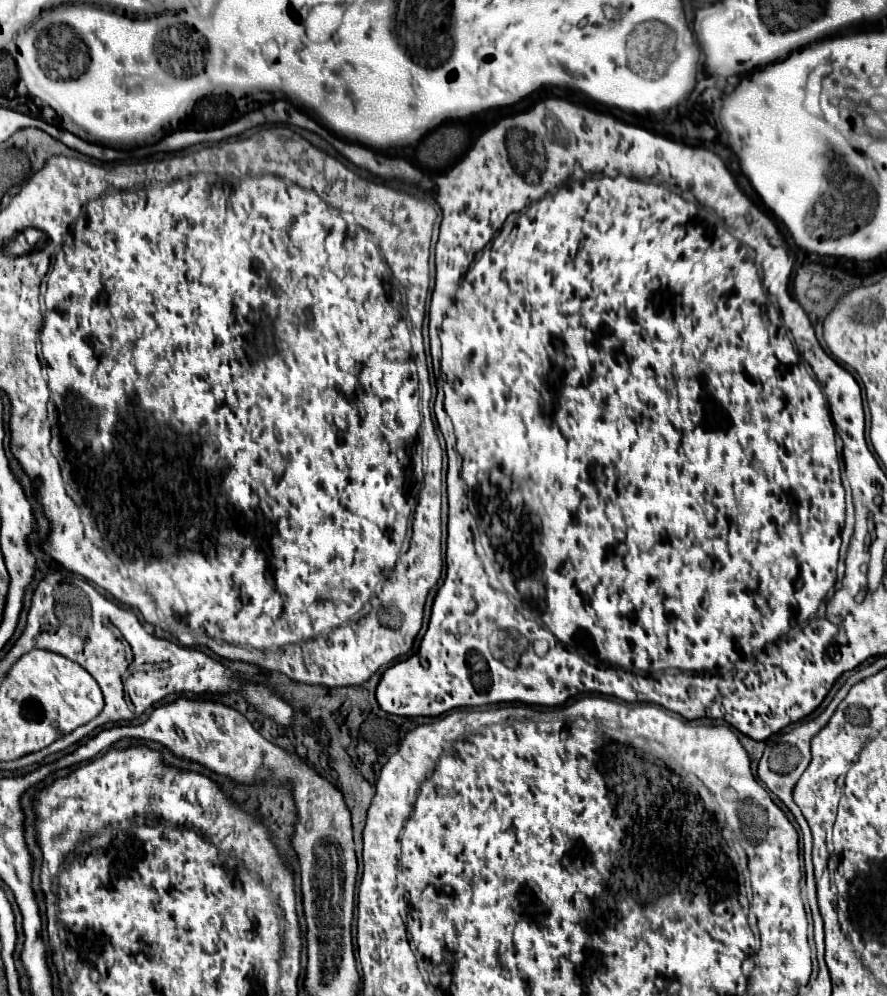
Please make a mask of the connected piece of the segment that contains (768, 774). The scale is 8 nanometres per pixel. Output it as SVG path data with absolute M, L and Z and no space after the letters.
M845 688L839 690L839 694L833 698L833 702L827 706L827 710L821 712L819 716L809 718L809 720L803 720L803 722L797 724L795 728L789 728L789 730L783 730L783 732L775 734L775 736L769 740L767 748L765 748L765 754L763 754L763 758L761 758L761 762L759 762L759 770L757 770L759 780L761 780L761 782L793 812L793 816L797 818L797 824L801 826L801 832L803 832L803 858L807 858L807 862L811 862L811 832L809 832L809 824L807 824L807 820L803 818L799 806L793 802L791 792L793 792L793 788L795 788L799 776L805 772L805 768L807 768L809 762L811 762L811 752L809 752L809 742L811 742L811 738L829 722L831 714L835 712L835 708L837 708L837 704L841 702L841 696L843 696L843 694L845 694Z

